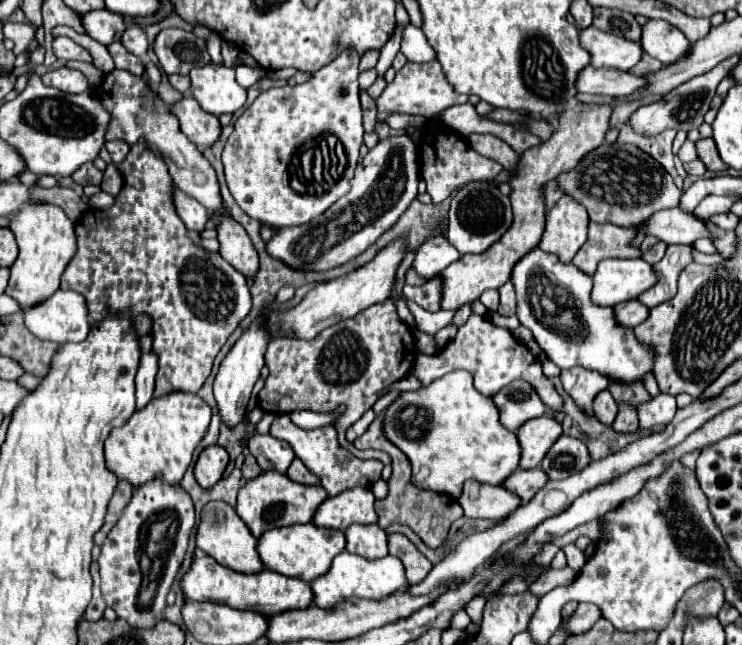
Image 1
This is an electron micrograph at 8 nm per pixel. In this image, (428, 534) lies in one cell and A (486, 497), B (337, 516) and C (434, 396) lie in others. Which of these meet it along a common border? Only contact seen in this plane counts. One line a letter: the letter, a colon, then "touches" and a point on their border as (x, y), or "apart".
A: touches (460, 506)
B: touches (375, 510)
C: touches (396, 445)

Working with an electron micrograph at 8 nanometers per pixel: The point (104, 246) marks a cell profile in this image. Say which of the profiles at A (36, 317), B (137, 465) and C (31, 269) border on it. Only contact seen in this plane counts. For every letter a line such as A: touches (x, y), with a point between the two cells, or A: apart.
A: touches (84, 299)
B: touches (174, 390)
C: touches (72, 256)

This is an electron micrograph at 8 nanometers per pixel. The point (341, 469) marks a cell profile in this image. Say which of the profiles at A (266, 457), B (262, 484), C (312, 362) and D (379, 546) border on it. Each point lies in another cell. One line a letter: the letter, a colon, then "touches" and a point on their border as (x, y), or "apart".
A: touches (284, 441)
B: touches (324, 489)
C: touches (337, 433)
D: apart

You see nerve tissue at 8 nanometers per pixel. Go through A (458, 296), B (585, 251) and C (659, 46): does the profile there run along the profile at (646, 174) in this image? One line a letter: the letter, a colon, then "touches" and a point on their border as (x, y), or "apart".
A: touches (580, 160)
B: touches (610, 223)
C: apart

